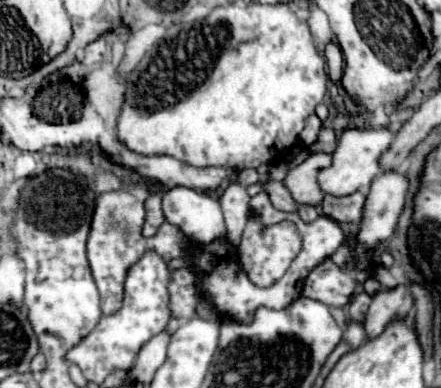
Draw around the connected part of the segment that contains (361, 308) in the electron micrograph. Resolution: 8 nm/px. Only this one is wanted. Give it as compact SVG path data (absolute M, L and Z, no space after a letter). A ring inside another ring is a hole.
M366 292L356 294L352 298L352 302L350 302L350 320L362 324L364 322L364 316L368 312L368 306L370 306L370 296Z

